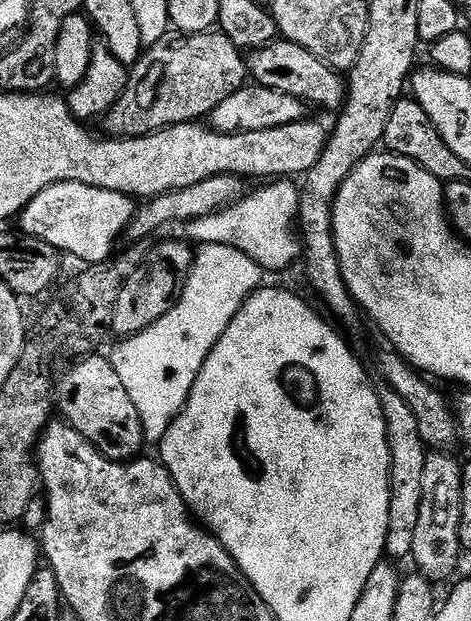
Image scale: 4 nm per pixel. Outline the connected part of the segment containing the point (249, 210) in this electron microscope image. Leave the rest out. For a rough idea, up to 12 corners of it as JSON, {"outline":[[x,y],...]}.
{"outline":[[275,179],[182,226],[264,271],[301,257],[300,186]]}

